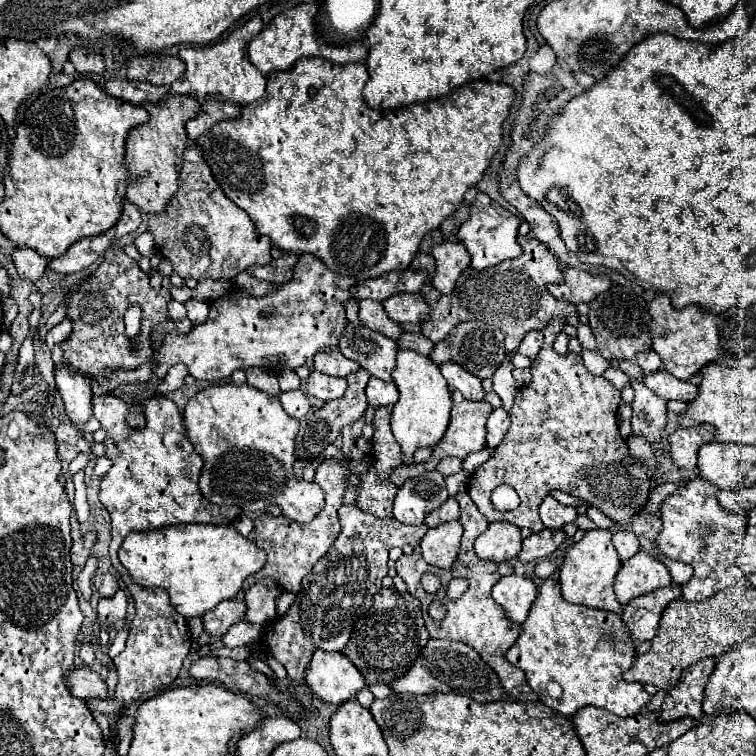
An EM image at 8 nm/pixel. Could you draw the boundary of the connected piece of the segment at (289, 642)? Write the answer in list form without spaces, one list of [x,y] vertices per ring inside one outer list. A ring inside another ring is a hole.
[[[342,505],[338,515],[342,533],[336,537],[330,551],[302,579],[302,589],[286,611],[288,615],[268,625],[264,633],[264,643],[272,657],[278,659],[286,667],[288,677],[296,681],[304,679],[304,671],[316,649],[342,651],[348,643],[352,623],[372,607],[372,597],[388,575],[388,551],[404,545],[416,547],[428,531],[426,525],[404,525],[394,517],[380,519],[368,515],[356,505]]]

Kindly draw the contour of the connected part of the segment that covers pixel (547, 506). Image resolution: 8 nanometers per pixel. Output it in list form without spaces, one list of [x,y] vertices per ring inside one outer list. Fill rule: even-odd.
[[[546,497],[540,505],[540,519],[548,529],[560,529],[564,523],[574,523],[576,509],[560,505],[556,499]]]

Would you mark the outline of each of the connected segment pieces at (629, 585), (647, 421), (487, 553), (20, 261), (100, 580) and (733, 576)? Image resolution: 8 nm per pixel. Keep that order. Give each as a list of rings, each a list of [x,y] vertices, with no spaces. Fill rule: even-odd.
[[[640,551],[632,559],[622,563],[622,569],[614,579],[614,591],[618,601],[626,605],[634,597],[646,595],[670,583],[672,583],[672,577],[668,573],[668,567],[660,559],[648,555],[646,551]]]
[[[630,379],[630,385],[636,393],[632,401],[632,433],[644,435],[650,443],[658,443],[660,433],[668,421],[666,401],[652,393],[640,379]]]
[[[494,521],[488,523],[488,529],[476,539],[476,555],[480,559],[490,559],[496,563],[510,561],[520,553],[520,527],[508,521]]]
[[[16,247],[12,251],[12,261],[14,261],[16,273],[28,281],[36,281],[46,271],[46,259],[28,247]]]
[[[100,573],[94,577],[94,587],[100,593],[100,597],[112,597],[118,591],[118,581],[110,573]]]
[[[692,479],[684,487],[676,489],[662,505],[662,531],[656,537],[658,549],[668,557],[688,563],[694,575],[682,585],[682,597],[686,601],[702,601],[710,595],[736,585],[742,571],[734,565],[736,551],[742,545],[746,531],[746,517],[724,511],[716,499],[718,487],[706,479]]]

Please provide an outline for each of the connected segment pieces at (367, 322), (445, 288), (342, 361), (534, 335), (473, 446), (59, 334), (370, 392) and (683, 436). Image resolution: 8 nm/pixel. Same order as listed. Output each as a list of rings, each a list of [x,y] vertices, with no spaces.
[[[364,299],[364,301],[358,301],[358,307],[360,307],[358,319],[364,327],[368,327],[372,331],[378,331],[382,335],[388,335],[390,339],[398,339],[402,335],[400,325],[396,325],[388,317],[384,317],[384,309],[382,309],[380,301]]]
[[[440,243],[430,249],[430,255],[436,259],[436,271],[432,277],[432,285],[440,293],[450,293],[458,275],[470,265],[468,251],[462,243]]]
[[[328,347],[322,349],[314,355],[314,371],[324,373],[324,375],[332,375],[332,377],[348,377],[350,373],[356,373],[360,369],[358,363],[352,363],[350,359],[346,359],[338,347]]]
[[[530,331],[530,333],[524,337],[524,341],[520,343],[518,351],[524,353],[526,357],[532,357],[532,359],[534,359],[534,357],[538,355],[540,347],[542,347],[542,341],[544,341],[542,331]]]
[[[460,391],[452,393],[452,400],[453,405],[450,425],[448,425],[444,437],[442,437],[442,439],[432,447],[432,459],[430,459],[428,463],[420,463],[420,465],[406,467],[408,473],[404,473],[404,469],[394,471],[394,475],[396,475],[396,477],[394,477],[394,485],[400,487],[400,485],[404,483],[406,477],[412,477],[412,471],[422,473],[422,471],[436,469],[436,465],[438,465],[444,457],[460,457],[460,459],[464,459],[468,453],[474,453],[474,451],[480,451],[480,449],[486,447],[486,427],[484,427],[484,425],[486,425],[486,419],[488,419],[490,411],[492,411],[490,403],[486,403],[486,401],[468,401],[468,399],[464,399],[464,397],[460,395]]]
[[[64,319],[62,323],[58,323],[54,329],[50,329],[48,331],[48,335],[46,335],[46,343],[48,343],[48,347],[54,347],[54,345],[58,345],[58,343],[62,343],[64,339],[68,339],[68,333],[72,331],[72,323],[68,321],[68,319]]]
[[[370,377],[366,385],[366,397],[368,403],[374,407],[388,407],[398,401],[398,389],[394,383],[384,383],[376,377]]]
[[[696,425],[688,429],[676,429],[668,435],[670,445],[670,459],[680,469],[694,469],[698,459],[698,449],[704,443],[714,441],[714,427],[712,425]]]

